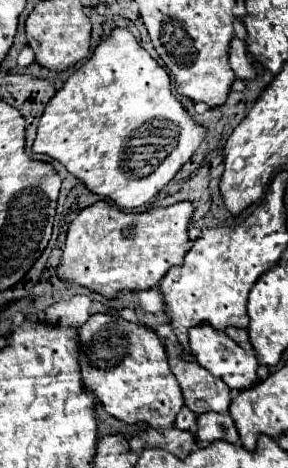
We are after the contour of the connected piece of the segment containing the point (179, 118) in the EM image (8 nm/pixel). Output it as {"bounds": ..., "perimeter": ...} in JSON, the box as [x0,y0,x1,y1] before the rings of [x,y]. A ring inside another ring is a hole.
{"bounds":[32,28,206,208],"perimeter":[[[116,28],[112,30],[112,34],[100,42],[100,46],[94,50],[92,58],[88,58],[68,80],[66,84],[62,86],[60,92],[56,92],[56,96],[48,102],[42,118],[40,118],[40,126],[38,126],[38,136],[34,140],[34,146],[32,150],[34,152],[40,152],[40,154],[46,154],[50,156],[52,160],[58,160],[60,164],[64,164],[64,168],[76,176],[78,180],[82,180],[86,184],[86,188],[98,196],[104,196],[104,198],[110,198],[116,206],[120,208],[138,208],[138,206],[144,206],[150,198],[154,198],[172,178],[174,174],[192,158],[192,154],[196,152],[196,148],[202,144],[204,140],[204,134],[206,134],[206,128],[196,124],[190,114],[184,110],[184,106],[172,96],[172,90],[170,90],[170,76],[168,72],[136,42],[136,38],[130,34],[130,30],[126,28]]]}

